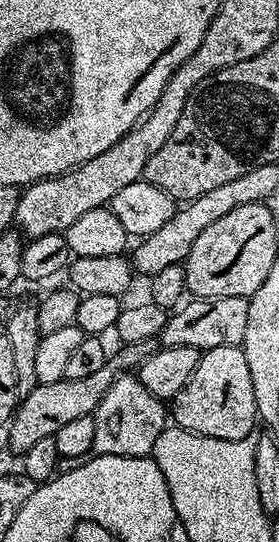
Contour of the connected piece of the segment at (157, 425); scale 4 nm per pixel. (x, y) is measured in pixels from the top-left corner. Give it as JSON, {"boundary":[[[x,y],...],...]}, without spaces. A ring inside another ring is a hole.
{"boundary":[[[136,375],[117,376],[101,398],[95,411],[92,451],[99,456],[141,457],[148,456],[157,438],[167,427],[169,414],[164,401],[149,393]]]}

